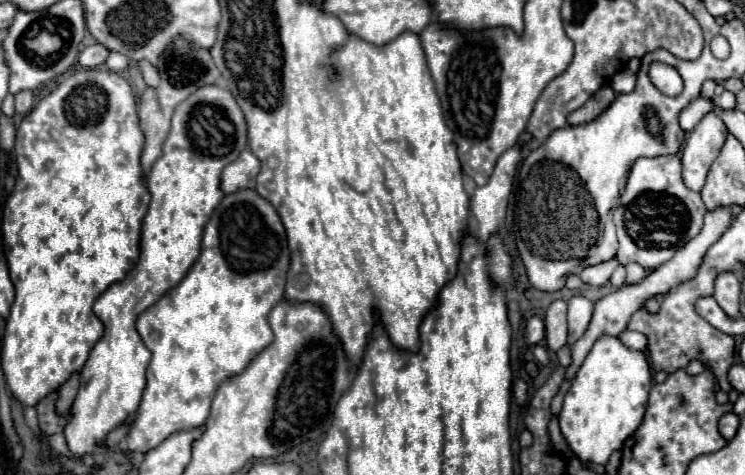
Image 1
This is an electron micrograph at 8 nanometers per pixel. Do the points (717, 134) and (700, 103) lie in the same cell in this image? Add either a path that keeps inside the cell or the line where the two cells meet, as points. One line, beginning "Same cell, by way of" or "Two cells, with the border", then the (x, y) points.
Two cells, with the border (687, 134), (691, 132), (691, 130), (693, 130), (693, 128), (695, 128), (695, 126), (697, 126), (697, 124), (709, 112), (716, 111)

